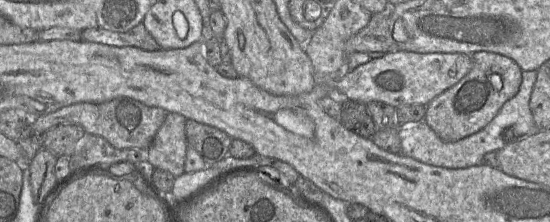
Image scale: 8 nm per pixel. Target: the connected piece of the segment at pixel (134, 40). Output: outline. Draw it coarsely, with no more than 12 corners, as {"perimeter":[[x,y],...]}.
{"perimeter":[[142,23],[127,32],[81,31],[81,41],[146,51],[161,49]]}

